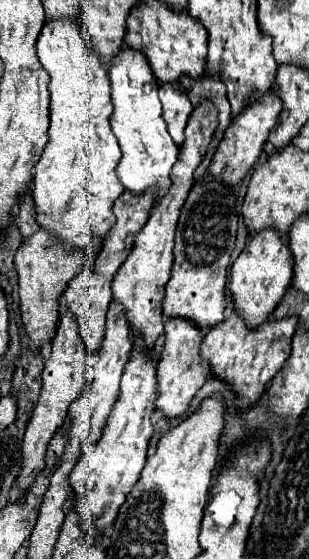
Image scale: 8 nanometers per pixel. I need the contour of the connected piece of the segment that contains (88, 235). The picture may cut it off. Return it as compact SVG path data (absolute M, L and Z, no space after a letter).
M69 17L45 23L37 41L37 55L51 75L49 143L35 165L31 191L37 223L67 241L71 249L99 251L105 233L115 223L111 207L123 193L115 173L121 149L109 125L113 113L109 71L81 37L77 19L69 21Z

